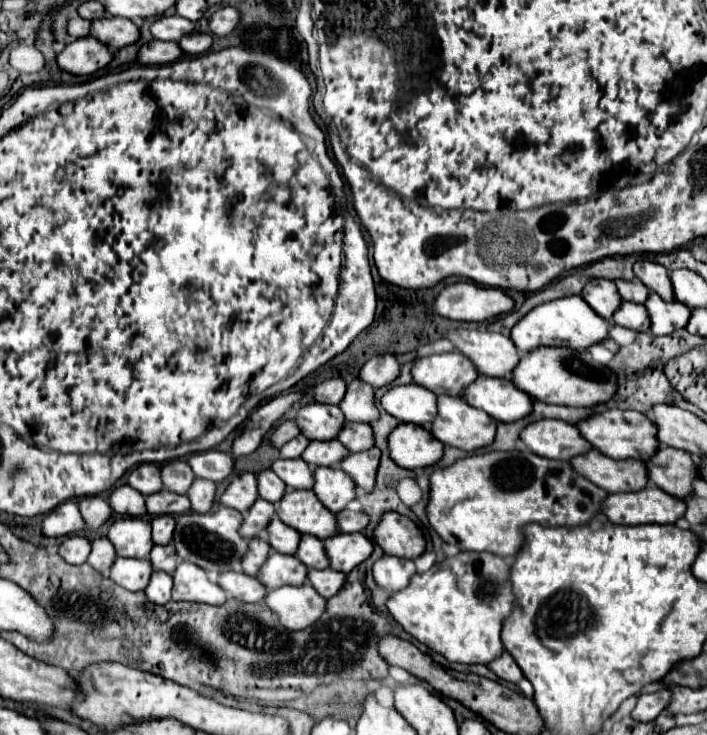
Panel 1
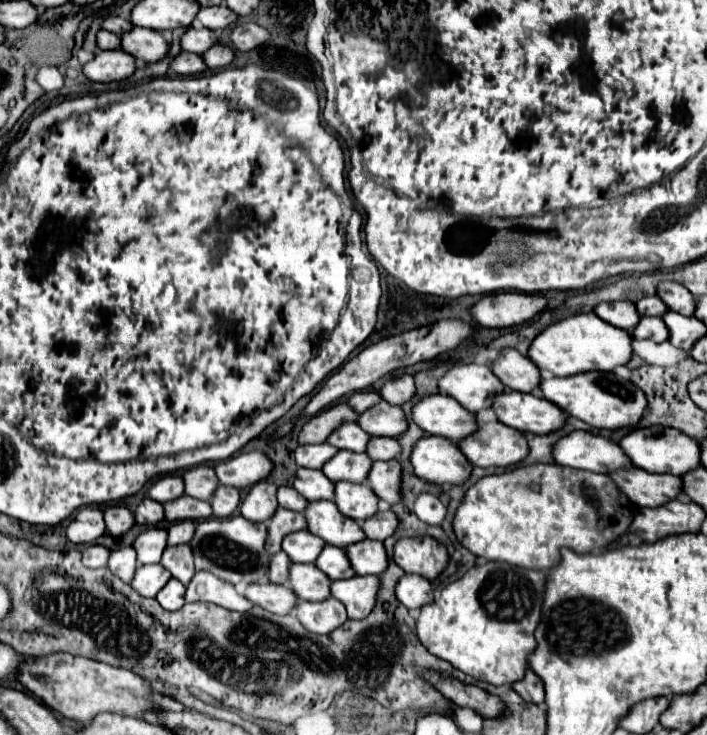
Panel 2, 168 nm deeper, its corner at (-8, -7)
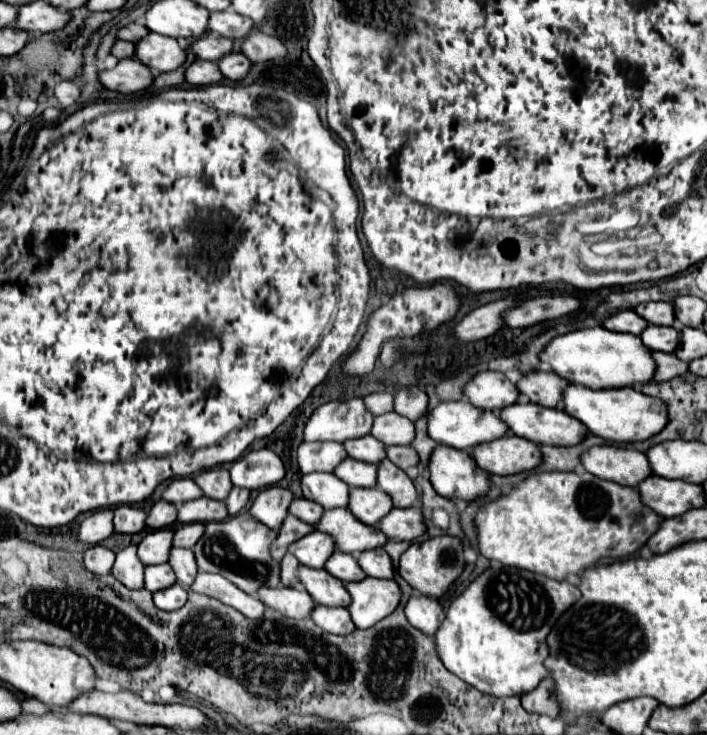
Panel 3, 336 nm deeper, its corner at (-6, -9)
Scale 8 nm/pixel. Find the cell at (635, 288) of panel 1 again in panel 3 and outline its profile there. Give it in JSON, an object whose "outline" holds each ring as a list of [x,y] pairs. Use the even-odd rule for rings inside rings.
{"outline":[[[648,301],[648,303],[640,303],[634,309],[638,315],[642,315],[648,323],[652,325],[674,325],[674,307],[672,303],[666,301]]]}

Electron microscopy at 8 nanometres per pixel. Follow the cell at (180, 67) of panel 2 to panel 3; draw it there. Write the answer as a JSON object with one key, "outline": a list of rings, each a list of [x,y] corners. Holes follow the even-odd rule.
{"outline":[[[196,59],[186,67],[186,81],[190,85],[208,85],[208,83],[218,83],[222,79],[222,73],[216,63]]]}

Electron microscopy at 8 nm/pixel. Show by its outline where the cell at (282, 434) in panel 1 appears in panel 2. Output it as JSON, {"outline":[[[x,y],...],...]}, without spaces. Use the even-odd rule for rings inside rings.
{"outline":[[[338,403],[316,413],[300,431],[298,443],[324,443],[332,431],[336,431],[342,423],[358,423],[360,413],[356,413],[348,403]]]}

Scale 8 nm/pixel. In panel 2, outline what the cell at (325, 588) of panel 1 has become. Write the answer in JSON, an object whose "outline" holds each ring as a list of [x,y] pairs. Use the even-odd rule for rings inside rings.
{"outline":[[[376,575],[350,577],[332,581],[332,597],[340,599],[350,619],[364,619],[370,615],[378,601],[380,579]]]}

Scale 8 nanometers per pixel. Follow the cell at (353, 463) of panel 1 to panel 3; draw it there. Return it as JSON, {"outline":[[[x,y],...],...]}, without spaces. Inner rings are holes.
{"outline":[[[388,459],[378,463],[378,487],[392,497],[394,507],[412,507],[418,503],[414,481]]]}

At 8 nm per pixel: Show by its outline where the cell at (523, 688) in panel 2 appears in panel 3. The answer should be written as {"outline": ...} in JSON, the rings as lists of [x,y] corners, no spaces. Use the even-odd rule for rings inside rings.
{"outline":[[[550,677],[542,679],[536,689],[524,693],[520,699],[522,699],[522,707],[526,711],[530,711],[530,713],[548,715],[548,717],[558,715],[558,705],[556,705],[556,697],[554,697],[554,685],[552,685]]]}

